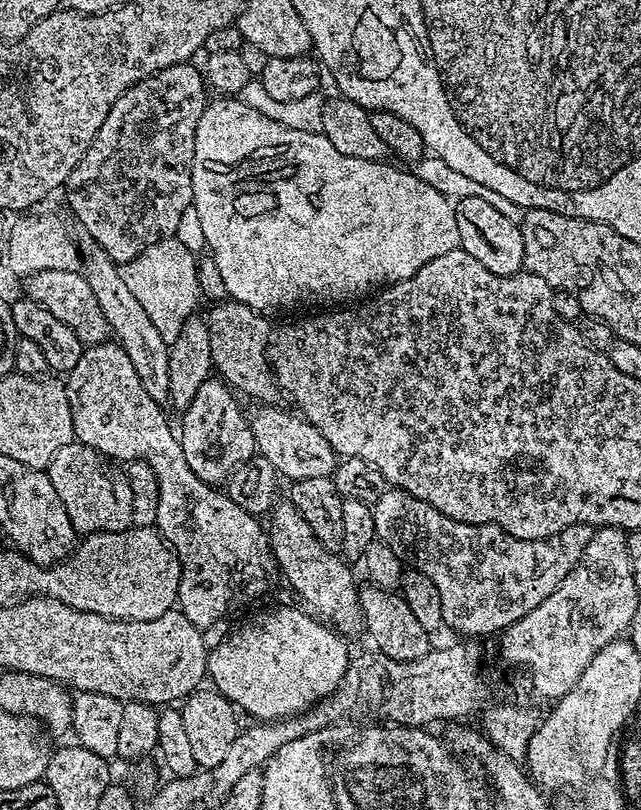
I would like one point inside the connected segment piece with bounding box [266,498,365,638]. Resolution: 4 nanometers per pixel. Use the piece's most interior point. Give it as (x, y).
(316, 574)

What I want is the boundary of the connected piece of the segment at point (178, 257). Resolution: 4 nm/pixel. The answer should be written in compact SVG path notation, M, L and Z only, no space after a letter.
M165 238L151 244L138 258L123 265L124 281L130 286L134 298L138 298L142 310L150 314L150 322L158 326L162 338L172 345L174 338L182 334L182 326L197 311L196 300L201 299L198 282L198 256L195 256L182 241Z

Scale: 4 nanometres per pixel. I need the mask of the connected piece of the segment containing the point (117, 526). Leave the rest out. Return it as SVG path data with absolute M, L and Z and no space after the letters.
M80 441L59 448L58 453L47 466L48 477L62 499L71 524L77 533L121 532L131 527L133 516L133 498L127 475L120 471L107 457L94 451Z

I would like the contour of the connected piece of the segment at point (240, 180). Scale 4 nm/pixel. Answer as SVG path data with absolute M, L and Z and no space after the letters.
M238 98L209 99L202 110L202 118L198 118L198 130L194 138L192 208L194 213L196 212L197 222L200 223L200 232L204 235L209 250L212 251L209 252L210 259L218 266L222 282L226 282L228 296L250 306L255 312L265 314L280 312L283 308L294 307L295 304L308 304L311 300L317 300L320 306L340 306L345 302L356 302L361 298L371 297L381 288L387 288L389 284L402 282L418 270L422 270L426 262L434 262L434 258L442 258L442 254L460 247L458 218L453 201L438 194L434 186L422 182L415 171L405 170L395 163L392 163L393 165L388 163L350 158L350 154L341 154L323 132L290 130L290 126L282 126L282 122L266 118L266 114L254 110L254 106L246 106L246 102Z

